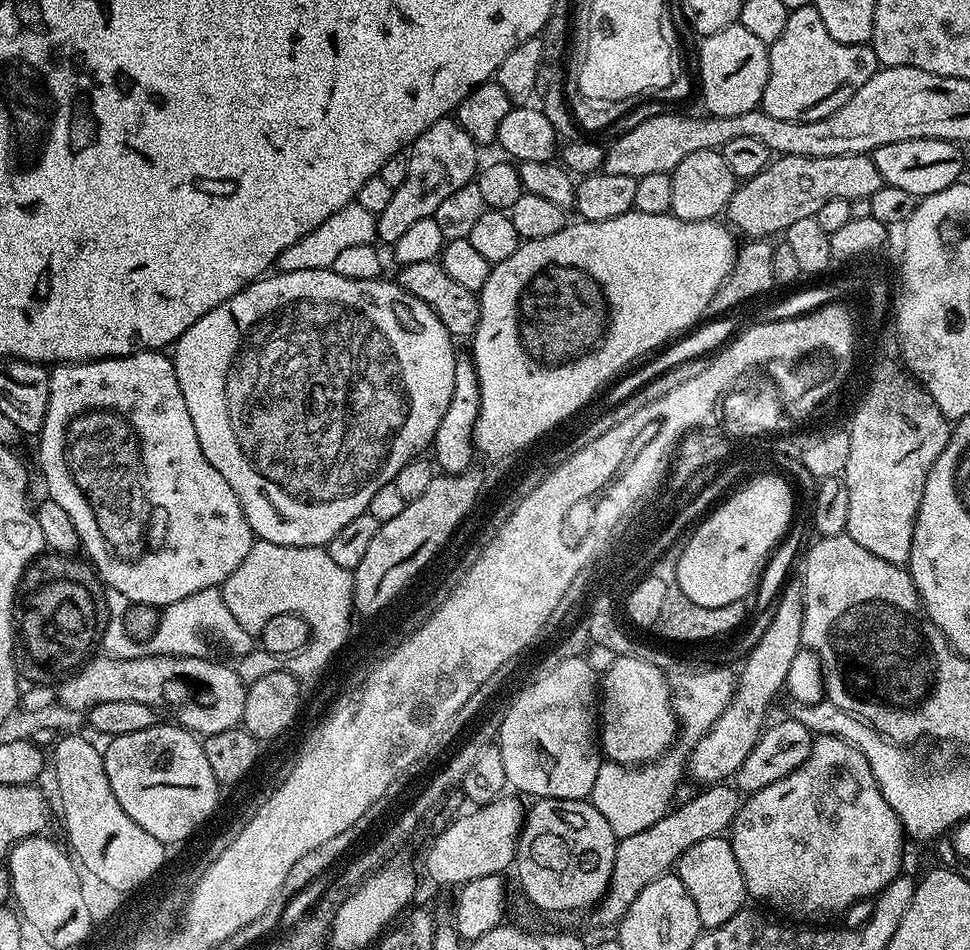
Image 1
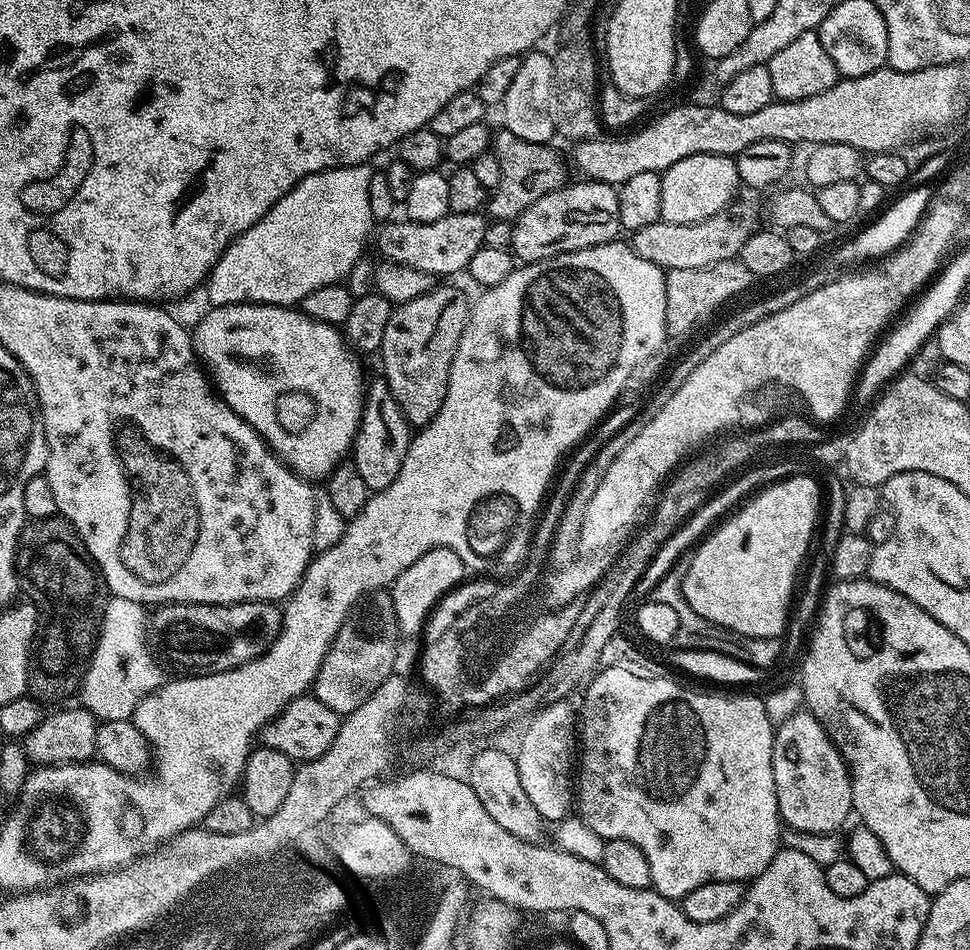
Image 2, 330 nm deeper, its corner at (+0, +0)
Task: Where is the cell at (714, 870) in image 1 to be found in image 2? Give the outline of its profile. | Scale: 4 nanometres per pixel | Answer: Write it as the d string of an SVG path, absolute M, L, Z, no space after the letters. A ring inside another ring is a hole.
M600 668L587 681L586 687L583 689L584 701L578 704L578 787L574 792L574 800L578 805L578 816L584 820L585 826L601 836L604 841L612 839L625 839L632 842L634 846L638 846L642 850L642 854L646 856L646 860L650 866L650 878L652 879L651 887L656 889L658 894L662 894L667 900L681 901L686 894L690 894L690 890L698 890L698 886L706 886L706 882L730 882L738 880L741 882L751 882L756 879L758 874L762 874L762 870L766 870L766 866L770 866L770 862L774 858L774 854L779 852L781 845L782 821L780 811L778 810L778 798L774 790L774 770L772 769L772 737L774 735L774 722L769 719L766 714L766 706L763 699L756 696L711 696L708 692L695 692L692 688L683 688L680 684L675 684L672 680L667 680L667 675L659 676L640 675L632 673L630 670L622 668Z

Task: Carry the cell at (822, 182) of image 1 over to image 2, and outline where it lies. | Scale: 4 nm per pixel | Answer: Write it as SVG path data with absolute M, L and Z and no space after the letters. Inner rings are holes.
M733 203L727 210L702 222L675 224L659 220L650 226L642 226L642 230L631 233L632 249L640 258L646 258L646 262L654 262L654 266L665 270L698 270L702 266L714 266L714 262L735 260L746 238L758 231L755 214L740 203Z

